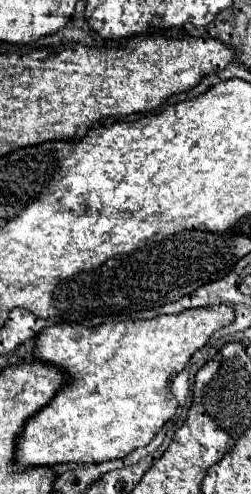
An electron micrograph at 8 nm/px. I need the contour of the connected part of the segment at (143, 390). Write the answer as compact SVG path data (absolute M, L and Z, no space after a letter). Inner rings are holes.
M214 305L214 307L198 307L198 309L190 309L190 311L182 311L178 315L160 315L158 319L136 319L136 321L118 321L118 323L102 323L98 327L80 327L80 325L70 325L70 323L60 323L60 325L52 325L52 327L46 327L40 335L38 335L38 341L36 341L36 359L44 359L48 363L54 363L58 367L64 367L66 373L70 375L70 381L58 390L58 393L54 396L54 399L46 405L46 409L42 409L40 413L36 413L24 427L24 431L20 433L18 437L18 447L16 447L16 467L18 469L24 469L24 467L34 467L34 465L56 465L56 463L90 463L90 461L108 461L108 459L120 459L120 457L126 457L130 451L134 451L136 447L144 447L152 441L152 437L160 431L160 427L176 413L176 399L174 395L170 393L170 381L188 365L190 357L202 349L210 337L230 325L234 321L234 307L230 305Z

